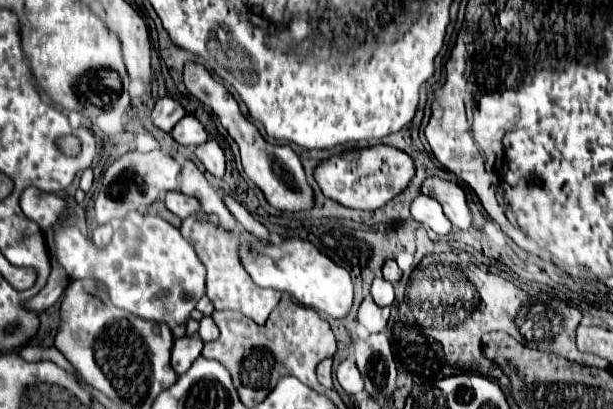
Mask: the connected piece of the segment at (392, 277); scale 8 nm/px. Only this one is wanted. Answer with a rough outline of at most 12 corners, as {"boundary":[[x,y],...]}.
{"boundary":[[394,259],[384,263],[384,279],[400,281],[402,271]]}

